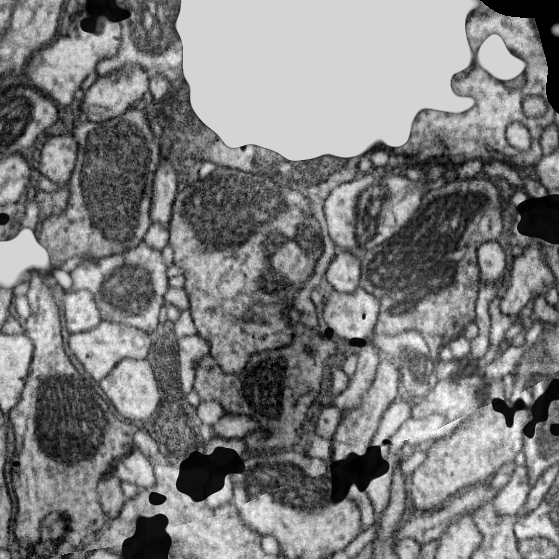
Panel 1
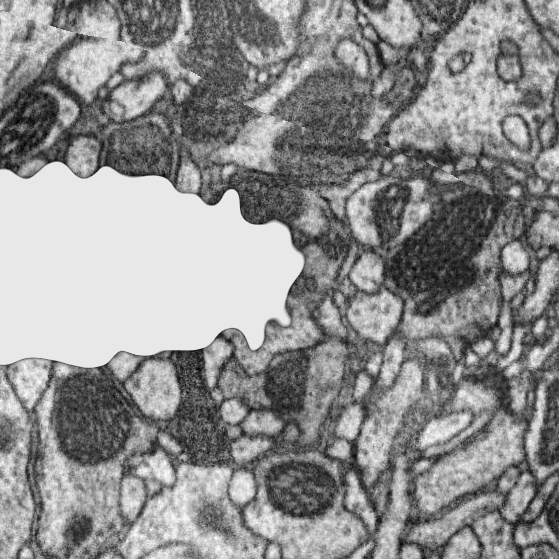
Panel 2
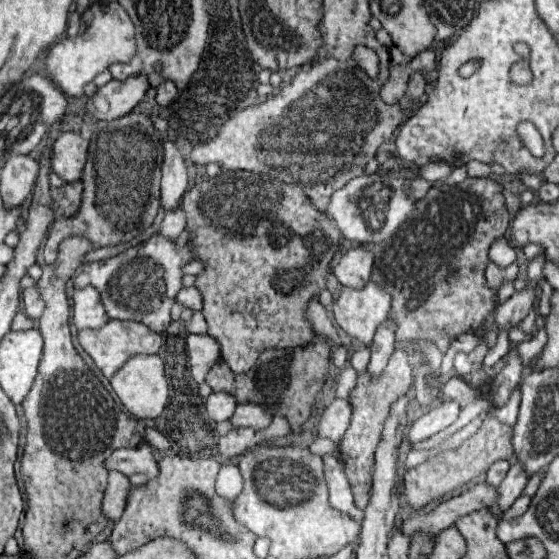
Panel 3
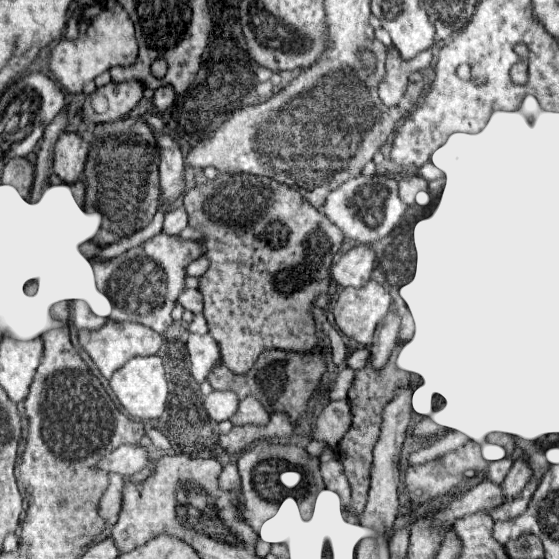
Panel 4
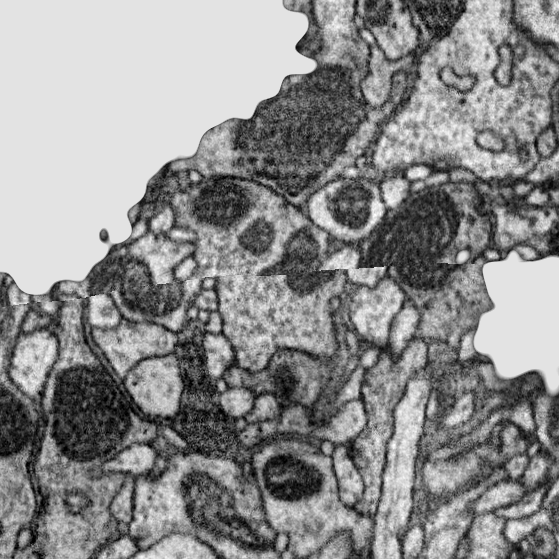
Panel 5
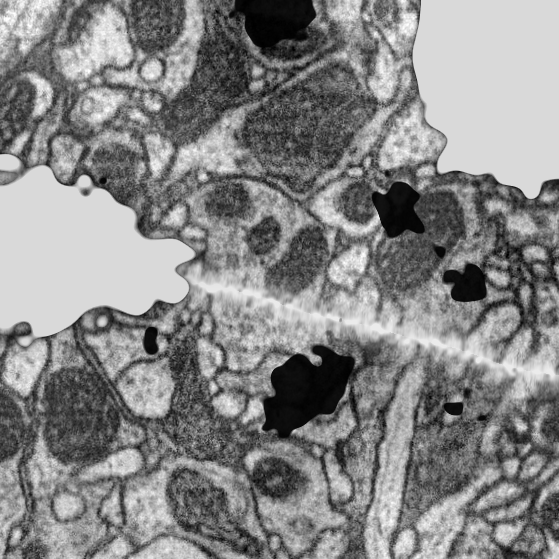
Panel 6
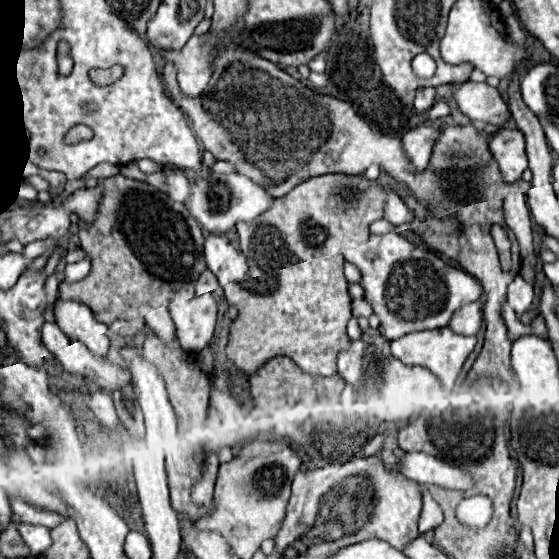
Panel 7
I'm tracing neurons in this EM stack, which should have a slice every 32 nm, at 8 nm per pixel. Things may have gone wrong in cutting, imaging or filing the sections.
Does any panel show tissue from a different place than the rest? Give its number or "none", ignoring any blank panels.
none

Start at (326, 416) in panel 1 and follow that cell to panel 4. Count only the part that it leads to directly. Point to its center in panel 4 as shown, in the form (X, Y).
(335, 423)

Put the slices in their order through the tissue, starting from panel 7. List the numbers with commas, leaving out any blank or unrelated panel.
7, 6, 5, 4, 3, 2, 1

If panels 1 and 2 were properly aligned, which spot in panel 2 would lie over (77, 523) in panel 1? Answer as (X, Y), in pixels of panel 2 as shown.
(101, 523)

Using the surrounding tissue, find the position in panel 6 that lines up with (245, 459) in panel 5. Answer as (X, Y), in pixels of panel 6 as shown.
(236, 462)

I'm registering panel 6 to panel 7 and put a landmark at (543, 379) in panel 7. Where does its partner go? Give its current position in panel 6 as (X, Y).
(16, 373)

